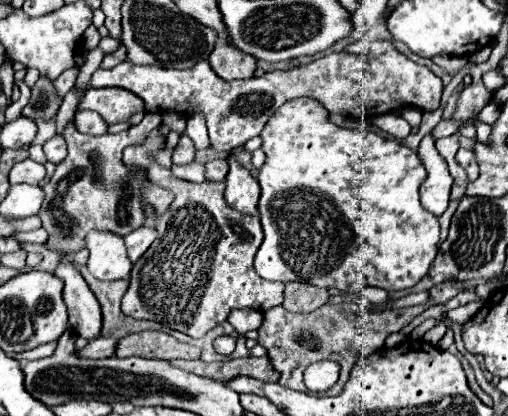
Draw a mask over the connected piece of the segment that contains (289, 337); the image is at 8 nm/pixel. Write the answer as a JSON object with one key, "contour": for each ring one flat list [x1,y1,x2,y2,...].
{"contour":[[442,282,430,288,430,296,434,302,410,306,401,310,372,310,364,311,356,302,342,302,342,304,324,304,322,308,310,312,310,314,292,314,284,310,282,306,276,306,268,312,264,312,264,322,258,330,258,342,268,350,268,358,272,366,280,372,280,384,286,388,298,390,298,392,310,392,304,386,302,374,308,364,316,360,336,360,342,370,338,384,334,384,330,390,324,392,324,396,336,396,342,392,346,380,350,378,350,370,354,368,356,360,374,354,378,348,384,346,384,340,395,332,399,332,425,309,446,302,460,294,464,286,460,282]]}

